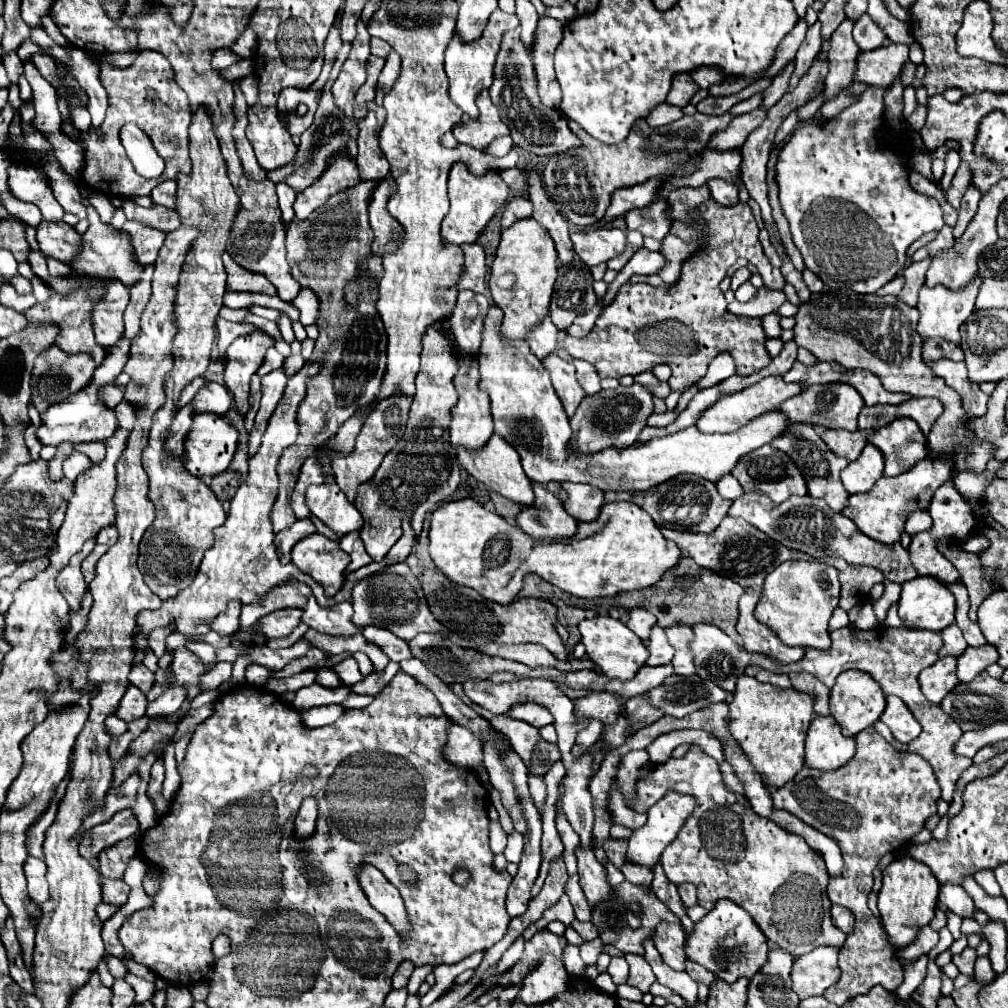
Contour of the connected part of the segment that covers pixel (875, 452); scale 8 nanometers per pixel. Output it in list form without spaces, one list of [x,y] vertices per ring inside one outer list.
[[[866,444],[862,454],[842,470],[842,484],[850,494],[868,492],[882,476],[884,458],[874,444]]]

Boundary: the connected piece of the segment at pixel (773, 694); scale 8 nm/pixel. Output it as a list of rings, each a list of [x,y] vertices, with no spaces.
[[[746,674],[738,678],[728,712],[728,730],[766,786],[780,788],[802,770],[804,738],[814,712],[812,704],[814,700],[808,694],[794,688],[782,690],[772,684],[762,684]]]

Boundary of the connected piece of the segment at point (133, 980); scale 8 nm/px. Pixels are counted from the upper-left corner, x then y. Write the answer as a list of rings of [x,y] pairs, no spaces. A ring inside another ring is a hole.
[[[126,974],[126,982],[134,988],[134,1002],[146,1002],[146,1000],[152,1000],[154,998],[154,992],[158,990],[154,982],[148,982],[148,980],[142,980],[134,974]]]

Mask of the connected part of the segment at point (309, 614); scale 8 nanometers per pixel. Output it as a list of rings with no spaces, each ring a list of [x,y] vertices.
[[[310,596],[304,606],[302,622],[318,632],[332,634],[332,636],[358,632],[358,626],[352,624],[352,604],[350,602],[340,602],[338,606],[322,608],[318,606],[316,598]]]

